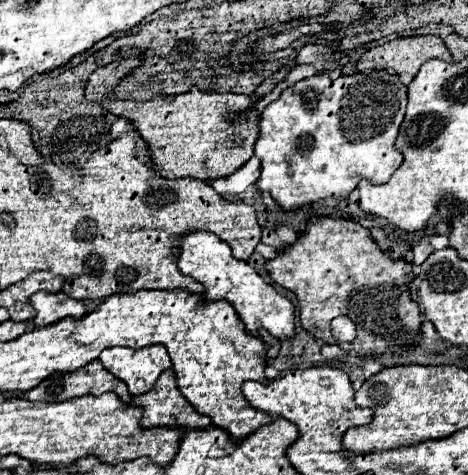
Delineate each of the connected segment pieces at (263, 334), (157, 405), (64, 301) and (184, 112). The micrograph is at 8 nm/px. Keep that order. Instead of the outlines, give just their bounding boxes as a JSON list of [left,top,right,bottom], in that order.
[[258,330,280,358],[132,370,212,430],[32,292,86,326],[86,58,258,180]]

